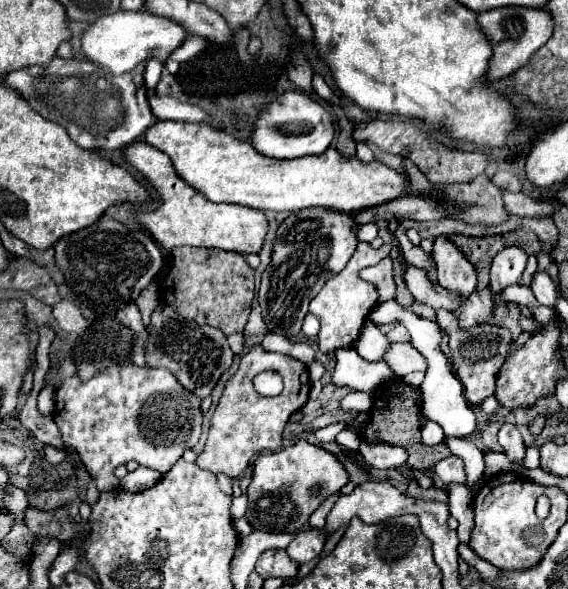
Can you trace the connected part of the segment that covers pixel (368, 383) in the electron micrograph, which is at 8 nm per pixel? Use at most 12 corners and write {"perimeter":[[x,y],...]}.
{"perimeter":[[354,349],[336,351],[334,381],[376,391],[390,381],[388,363],[368,363]]}

